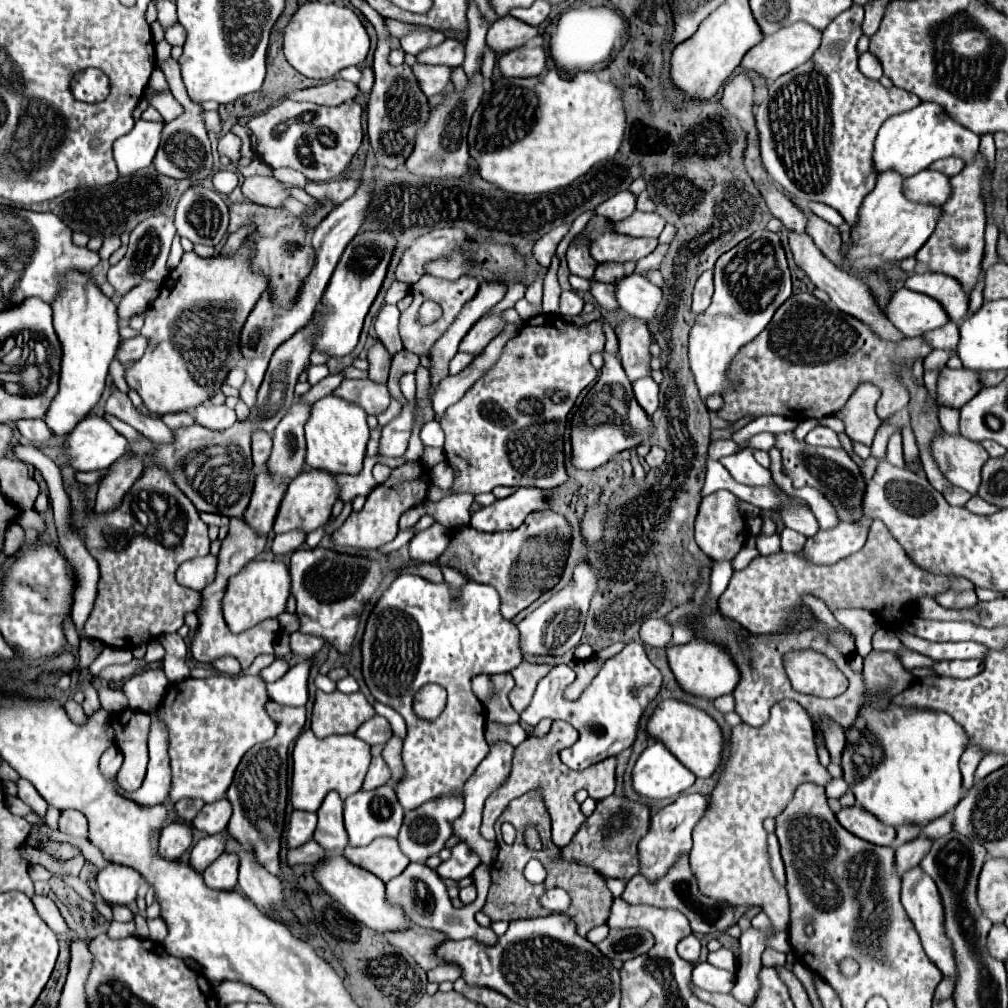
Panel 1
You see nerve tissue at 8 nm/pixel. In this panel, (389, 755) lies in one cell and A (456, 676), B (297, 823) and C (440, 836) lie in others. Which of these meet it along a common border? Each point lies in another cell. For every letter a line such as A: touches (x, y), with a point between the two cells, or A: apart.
A: touches (401, 762)
B: apart
C: apart

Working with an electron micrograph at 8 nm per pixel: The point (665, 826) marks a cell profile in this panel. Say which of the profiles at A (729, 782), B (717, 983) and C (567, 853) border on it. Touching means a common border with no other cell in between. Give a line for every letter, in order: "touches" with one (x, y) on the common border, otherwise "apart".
A: touches (697, 823)
B: apart
C: touches (638, 842)

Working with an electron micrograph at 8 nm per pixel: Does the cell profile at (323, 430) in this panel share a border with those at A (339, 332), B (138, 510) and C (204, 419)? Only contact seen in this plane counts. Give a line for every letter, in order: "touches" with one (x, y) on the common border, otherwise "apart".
A: apart
B: apart
C: apart

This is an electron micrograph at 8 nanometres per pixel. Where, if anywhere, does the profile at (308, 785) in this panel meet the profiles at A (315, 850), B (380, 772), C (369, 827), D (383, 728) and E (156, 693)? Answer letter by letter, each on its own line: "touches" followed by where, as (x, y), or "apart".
A: apart
B: touches (366, 772)
C: touches (353, 793)
D: touches (361, 740)
E: apart

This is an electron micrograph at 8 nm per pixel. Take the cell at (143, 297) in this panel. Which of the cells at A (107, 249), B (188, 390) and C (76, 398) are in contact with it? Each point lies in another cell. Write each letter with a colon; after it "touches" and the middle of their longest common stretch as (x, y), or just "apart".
A: apart
B: touches (155, 297)
C: touches (117, 311)

